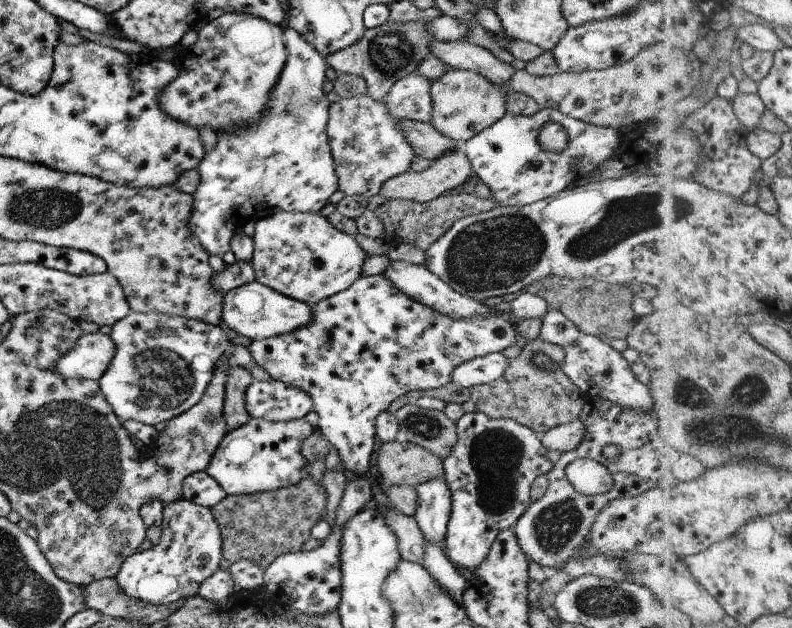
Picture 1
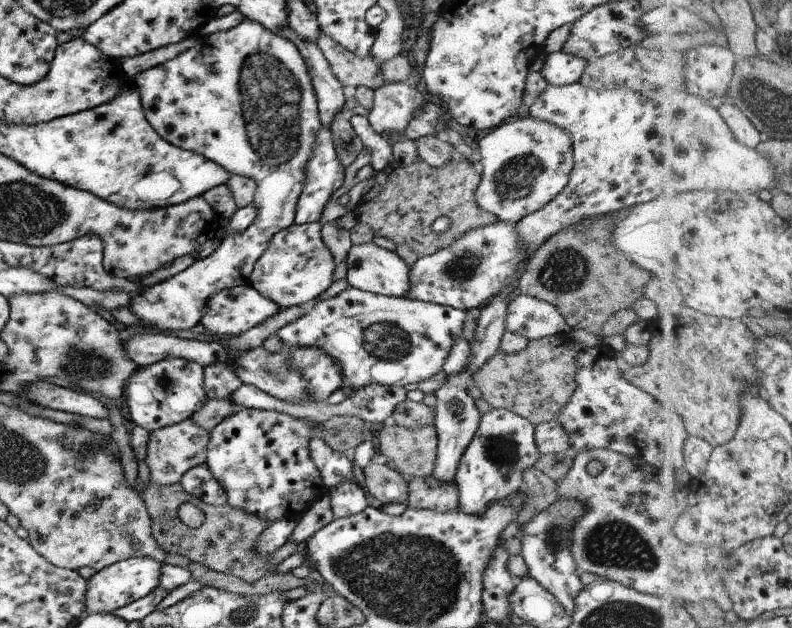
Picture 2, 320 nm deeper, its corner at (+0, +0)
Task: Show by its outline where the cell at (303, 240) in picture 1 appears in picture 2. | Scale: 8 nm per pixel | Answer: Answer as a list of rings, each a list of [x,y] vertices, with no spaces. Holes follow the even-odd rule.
[[[318,221],[312,223],[303,223],[300,225],[289,225],[285,230],[276,232],[264,249],[263,254],[255,261],[252,271],[248,276],[248,284],[253,287],[255,292],[264,296],[267,300],[275,303],[279,308],[285,308],[295,305],[310,305],[321,292],[323,292],[331,283],[334,264],[331,253],[321,240]]]

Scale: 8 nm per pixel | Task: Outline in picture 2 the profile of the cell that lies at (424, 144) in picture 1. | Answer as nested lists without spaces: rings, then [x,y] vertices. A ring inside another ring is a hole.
[[[319,32],[314,42],[327,61],[333,76],[342,86],[353,86],[355,88],[363,85],[375,90],[373,88],[373,78],[380,75],[380,66],[376,65],[369,55],[359,58],[337,44],[329,35],[321,32]]]

